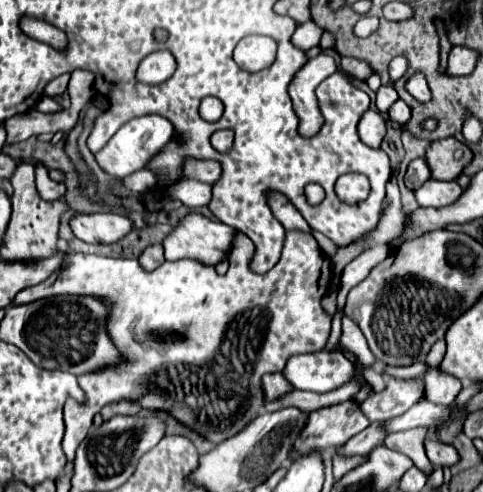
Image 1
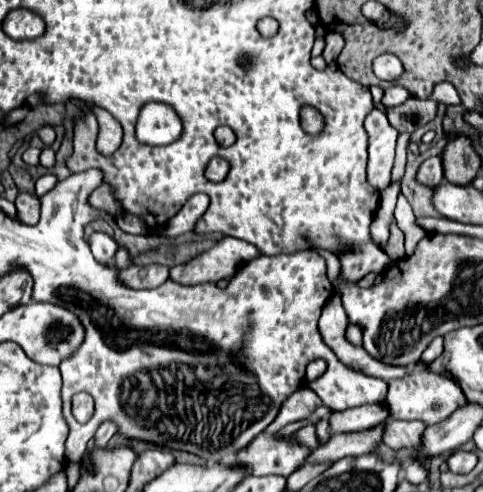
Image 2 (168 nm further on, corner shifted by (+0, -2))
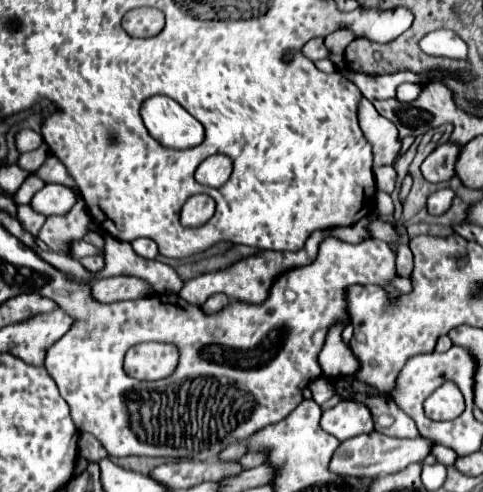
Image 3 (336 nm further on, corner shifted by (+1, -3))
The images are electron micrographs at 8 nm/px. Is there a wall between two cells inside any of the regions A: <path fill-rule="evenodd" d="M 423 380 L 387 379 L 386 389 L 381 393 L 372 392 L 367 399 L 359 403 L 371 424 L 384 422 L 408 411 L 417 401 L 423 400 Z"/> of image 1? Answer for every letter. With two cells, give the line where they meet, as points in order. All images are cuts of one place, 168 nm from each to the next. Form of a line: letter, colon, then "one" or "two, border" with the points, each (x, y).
A: one

